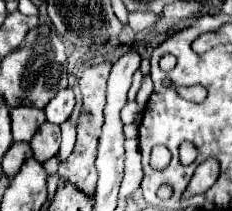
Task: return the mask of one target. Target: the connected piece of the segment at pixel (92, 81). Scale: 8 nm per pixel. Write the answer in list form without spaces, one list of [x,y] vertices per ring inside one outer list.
[[[103,63],[103,65],[95,65],[83,71],[79,87],[83,93],[83,113],[79,119],[79,127],[77,127],[77,143],[73,153],[59,165],[59,179],[65,179],[67,183],[71,183],[73,187],[77,187],[79,191],[83,191],[85,195],[91,195],[95,191],[95,183],[97,183],[97,169],[95,169],[95,155],[97,155],[97,143],[99,143],[99,135],[101,135],[101,125],[103,125],[103,107],[105,107],[105,83],[109,77],[111,65]]]

